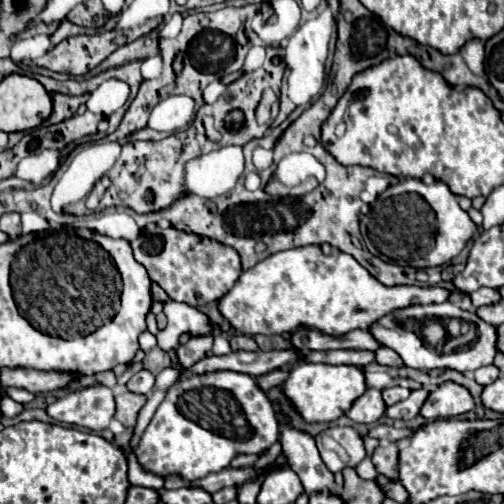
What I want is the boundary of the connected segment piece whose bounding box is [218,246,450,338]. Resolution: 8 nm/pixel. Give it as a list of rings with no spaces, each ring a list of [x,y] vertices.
[[[300,246],[276,252],[242,272],[232,290],[218,300],[220,314],[240,334],[284,334],[300,326],[340,338],[350,330],[368,330],[392,310],[412,304],[434,304],[448,298],[444,288],[384,286],[350,254],[322,254],[320,246]]]

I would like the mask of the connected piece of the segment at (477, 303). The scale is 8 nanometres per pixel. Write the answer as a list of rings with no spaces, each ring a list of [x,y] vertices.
[[[480,288],[480,290],[470,294],[470,300],[472,300],[474,308],[480,308],[480,306],[486,306],[486,304],[496,304],[500,300],[500,294],[494,288]]]

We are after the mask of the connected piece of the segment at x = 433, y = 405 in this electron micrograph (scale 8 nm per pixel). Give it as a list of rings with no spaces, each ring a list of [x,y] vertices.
[[[444,382],[434,392],[430,392],[420,414],[426,420],[438,420],[438,418],[452,418],[466,414],[472,408],[474,408],[474,400],[464,386],[454,382]]]

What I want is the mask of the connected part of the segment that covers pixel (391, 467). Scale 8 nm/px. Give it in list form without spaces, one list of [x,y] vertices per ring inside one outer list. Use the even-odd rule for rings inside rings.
[[[394,442],[382,444],[374,450],[374,462],[382,462],[382,474],[398,480],[398,446]],[[382,448],[382,450],[380,450]]]

